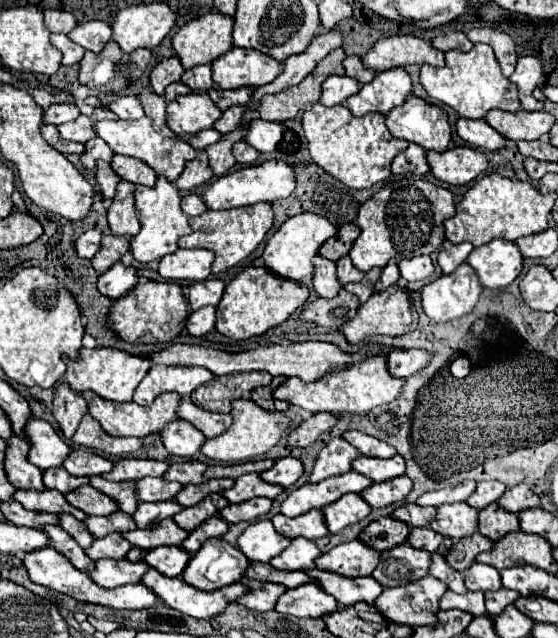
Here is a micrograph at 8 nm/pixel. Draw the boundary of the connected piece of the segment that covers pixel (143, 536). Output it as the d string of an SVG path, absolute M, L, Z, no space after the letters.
M165 518L153 528L145 528L145 530L137 528L137 530L125 532L123 536L125 540L129 540L131 546L151 550L157 546L181 546L181 542L189 536L189 532L179 528L171 518Z

